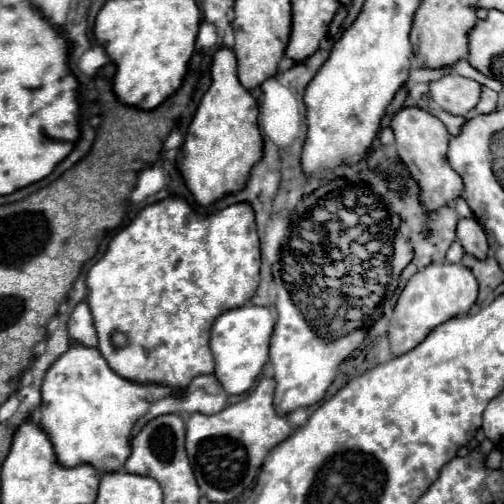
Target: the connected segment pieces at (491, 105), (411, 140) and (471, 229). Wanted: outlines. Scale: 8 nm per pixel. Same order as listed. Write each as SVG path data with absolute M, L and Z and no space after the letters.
M483 86L483 94L481 94L479 104L475 106L475 112L477 114L491 114L495 110L497 110L497 92Z
M405 108L393 116L391 128L395 132L397 152L401 162L407 166L411 178L419 186L419 202L427 216L437 214L443 206L461 198L465 192L461 176L449 166L447 148L449 148L449 130L447 126L421 108Z
M461 218L457 224L457 236L465 252L477 260L485 260L489 254L489 244L483 228L475 218Z

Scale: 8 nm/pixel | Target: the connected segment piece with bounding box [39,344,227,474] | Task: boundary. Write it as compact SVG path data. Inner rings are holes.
M71 344L69 350L47 370L41 386L41 398L39 426L49 434L59 464L63 468L89 464L101 474L115 472L125 466L127 456L131 454L131 430L147 412L153 412L151 418L177 412L215 414L227 406L227 392L213 374L193 378L187 394L177 398L167 386L139 386L135 382L127 382L107 366L97 348L81 344Z

